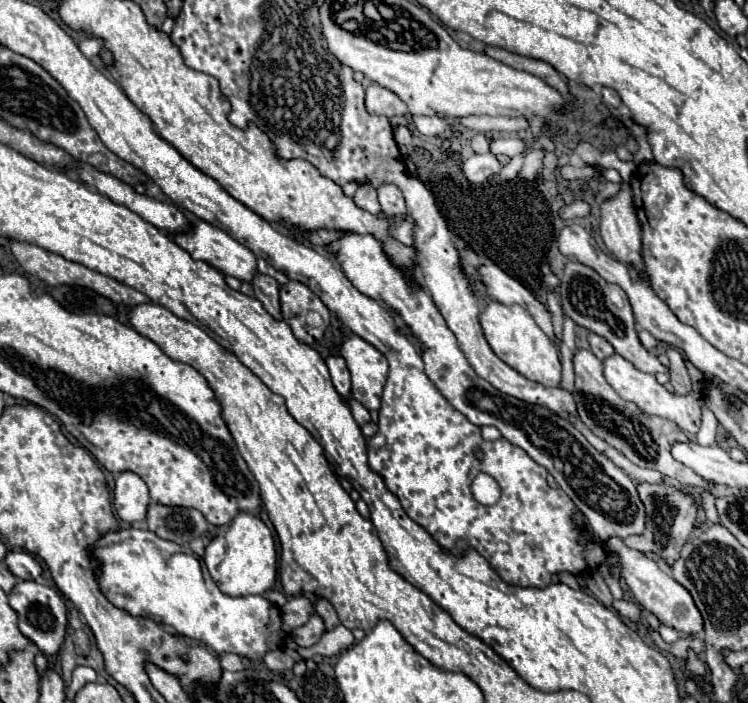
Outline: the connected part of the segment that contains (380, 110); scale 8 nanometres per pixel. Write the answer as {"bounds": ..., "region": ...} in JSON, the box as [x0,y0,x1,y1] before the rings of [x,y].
{"bounds":[366,84,408,116],"region":[[[372,84],[366,88],[366,110],[370,114],[380,114],[380,116],[404,116],[408,114],[406,104],[388,88],[382,88],[378,84]]]}

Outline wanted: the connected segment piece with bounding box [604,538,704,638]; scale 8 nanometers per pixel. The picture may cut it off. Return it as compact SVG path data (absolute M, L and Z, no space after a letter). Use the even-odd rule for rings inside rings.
M610 538L606 544L606 550L614 552L620 558L620 568L618 572L624 576L628 588L632 590L634 598L640 602L640 606L644 606L650 614L654 614L664 626L670 626L686 636L696 636L698 632L704 630L704 620L700 610L696 608L690 592L686 592L686 588L682 588L682 584L678 584L672 574L668 570L662 570L652 558L648 558L644 552L638 550L630 550L622 544L620 538Z

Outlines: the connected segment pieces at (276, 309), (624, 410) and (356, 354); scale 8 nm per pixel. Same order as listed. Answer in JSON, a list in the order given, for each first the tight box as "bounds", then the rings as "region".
[{"bounds":[252,274,282,320],"region":[[[258,274],[254,280],[252,280],[252,288],[254,288],[254,294],[256,298],[262,302],[264,310],[276,318],[276,320],[282,320],[282,310],[280,310],[280,296],[278,296],[278,282],[270,276],[264,276],[264,274]]]},{"bounds":[572,350,714,490],"region":[[[578,350],[576,352],[576,356],[574,356],[576,386],[574,386],[572,394],[574,394],[576,404],[578,404],[578,416],[590,428],[590,432],[596,434],[598,438],[606,440],[610,446],[614,446],[618,452],[622,452],[636,466],[658,470],[658,472],[666,474],[668,478],[672,478],[684,486],[714,490],[714,484],[710,480],[704,480],[692,468],[674,460],[674,456],[670,452],[674,444],[688,442],[688,436],[674,422],[658,418],[658,416],[648,416],[636,404],[620,398],[614,392],[614,388],[606,382],[602,370],[604,370],[602,362],[590,350]]]},{"bounds":[334,336,388,410],"region":[[[350,336],[334,346],[334,352],[346,360],[352,374],[352,396],[368,410],[380,408],[382,388],[388,376],[386,358],[360,336]]]}]

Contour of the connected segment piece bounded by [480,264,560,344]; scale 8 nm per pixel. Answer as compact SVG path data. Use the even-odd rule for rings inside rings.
M484 264L484 266L480 266L480 272L482 272L482 282L486 286L486 292L490 296L494 296L502 304L518 304L518 306L526 308L532 314L532 318L536 320L536 324L544 330L544 334L552 342L560 344L560 338L556 338L556 334L554 334L550 310L528 288L524 288L516 278L508 276L496 264Z

